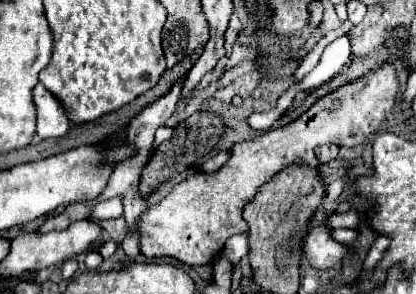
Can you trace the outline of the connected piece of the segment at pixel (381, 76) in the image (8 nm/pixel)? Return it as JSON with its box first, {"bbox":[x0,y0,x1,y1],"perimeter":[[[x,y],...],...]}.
{"bbox":[139,62,399,266],"perimeter":[[[385,62],[379,68],[343,84],[341,88],[317,98],[317,102],[303,112],[291,126],[271,128],[261,136],[247,142],[233,144],[229,148],[229,160],[215,172],[197,172],[177,184],[159,204],[145,212],[139,222],[141,252],[147,258],[171,256],[189,266],[201,266],[213,262],[225,240],[245,232],[245,220],[241,218],[241,206],[253,198],[261,184],[291,162],[305,162],[317,166],[315,146],[335,142],[339,146],[363,144],[381,122],[393,112],[399,98],[399,78],[393,62]]]}

